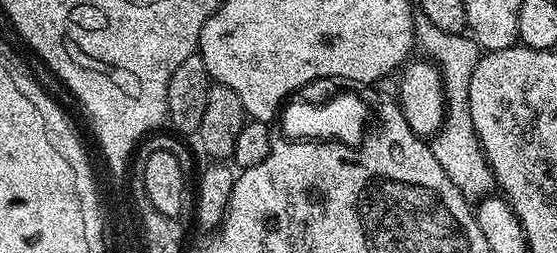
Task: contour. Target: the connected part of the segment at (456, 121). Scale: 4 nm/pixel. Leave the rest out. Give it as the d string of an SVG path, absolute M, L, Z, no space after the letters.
M419 18L414 24L414 38L419 48L426 50L427 60L442 74L442 90L446 93L446 120L439 134L429 140L436 161L444 168L444 173L452 177L452 185L460 189L467 201L479 201L495 190L494 174L484 157L484 149L476 137L472 125L472 113L468 105L468 85L472 81L472 69L476 69L480 58L480 48L469 34L444 33L432 21Z

